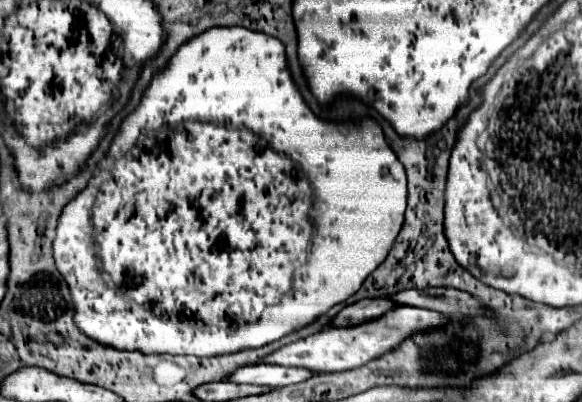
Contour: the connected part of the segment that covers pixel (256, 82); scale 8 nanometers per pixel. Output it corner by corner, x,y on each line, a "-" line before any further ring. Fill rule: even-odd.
212,27
212,31
204,31
204,35
196,35
196,39
188,39
188,43
180,45
180,47
176,49
176,53
170,57
170,61
166,63
166,67
158,69
158,71
152,75
150,85
146,87
146,91
144,91
144,95
142,95
138,107
136,107
130,115
126,115
126,117
122,119
120,129
118,129
118,133
114,135
112,141
109,152
100,163
99,174
96,175
94,179
90,179
88,185
86,185
86,189
82,189
68,205
64,205
64,211
60,213
60,219
58,219
58,225
56,225
56,239
52,241
52,251
54,251
56,269
60,271
60,275
64,277
64,281
68,281
68,287
70,287
72,307
74,307
74,323
76,323
76,327
78,327
84,335
88,335
88,339
92,339
92,341
96,341
96,343
100,343
100,345
104,345
104,347
116,347
118,351
140,351
142,355
168,353
168,355
216,357
216,355
232,355
232,353
238,353
238,351
242,351
242,349
258,349
258,347
264,347
264,345
268,345
268,343
272,343
272,341
278,341
278,339
282,339
284,335
290,335
290,333
294,333
294,331
298,331
298,329
302,329
302,327
306,327
306,325
310,325
310,323
314,323
318,317
326,315
326,313
330,311
330,307
334,307
334,305
338,305
338,303
344,303
350,295
354,295
354,293
362,287
364,279
366,279
380,263
384,263
384,259
388,257
388,251
392,249
392,245
394,245
394,241
396,241
396,235
400,233
400,227
402,227
402,223
404,223
404,211
406,211
406,201
408,201
404,165
398,161
396,153
394,153
392,147
386,143
384,131
382,131
382,127
378,125
378,121
372,119
372,117
364,117
362,121
344,121
344,123
336,123
336,121
326,121
326,119
316,117
316,115
312,113
312,109
308,107
308,103
304,101
302,93
298,91
294,79
292,79
292,73
290,73
290,69
288,69
286,51
284,51
284,45
280,43
280,39
276,39
276,37
272,37
272,35
258,33
258,31
248,31
248,29
242,29
242,27
-
278,151
280,151
280,153
286,153
290,159
298,161
298,163
302,165
302,169
308,173
310,179
308,179
306,175
296,175
296,173
292,171
292,169
294,169
294,163
292,163
286,155
280,155
-
100,265
102,265
102,271
108,275
110,283
104,283
104,275
100,275
-
120,289
132,289
132,295
126,297
124,291
120,291
-
290,289
292,289
290,305
282,305
282,297
288,295

